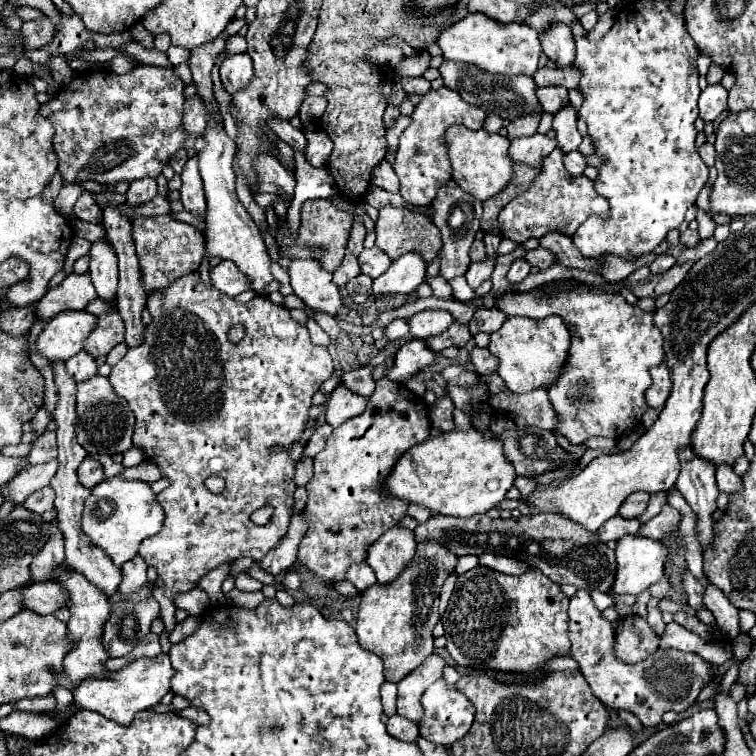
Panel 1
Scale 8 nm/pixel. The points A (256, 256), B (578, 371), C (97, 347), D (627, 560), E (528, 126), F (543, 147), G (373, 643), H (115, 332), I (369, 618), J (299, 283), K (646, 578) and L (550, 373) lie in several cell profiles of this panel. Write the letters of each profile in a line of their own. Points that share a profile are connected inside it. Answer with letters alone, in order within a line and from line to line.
A
B
C H
D K
E
F
G I
J
L

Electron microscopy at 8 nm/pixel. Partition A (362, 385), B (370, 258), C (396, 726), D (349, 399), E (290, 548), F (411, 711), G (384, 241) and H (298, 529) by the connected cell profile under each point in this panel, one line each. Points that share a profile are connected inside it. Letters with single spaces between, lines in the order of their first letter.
A
B
C
D
E H
F
G

